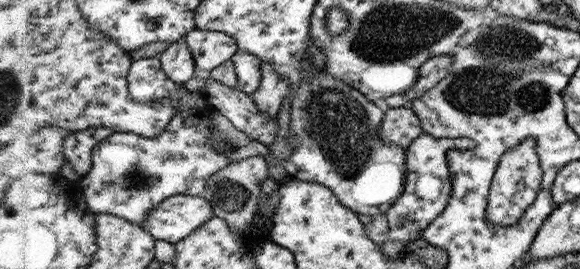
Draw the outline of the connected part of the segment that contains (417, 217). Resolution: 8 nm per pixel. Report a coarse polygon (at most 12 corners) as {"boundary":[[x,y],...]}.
{"boundary":[[423,133],[407,147],[407,182],[385,212],[390,241],[412,242],[446,208],[447,152],[470,138]]}

